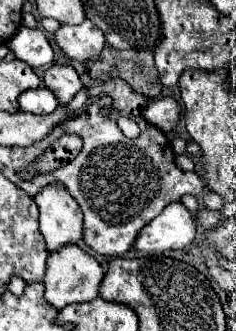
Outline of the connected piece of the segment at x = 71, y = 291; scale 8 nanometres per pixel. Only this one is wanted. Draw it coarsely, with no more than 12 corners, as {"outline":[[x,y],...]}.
{"outline":[[82,246],[48,256],[44,296],[58,310],[98,296],[104,268]]}

